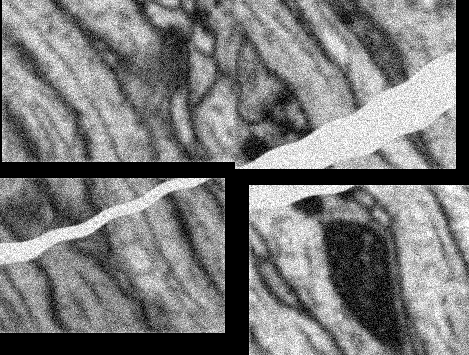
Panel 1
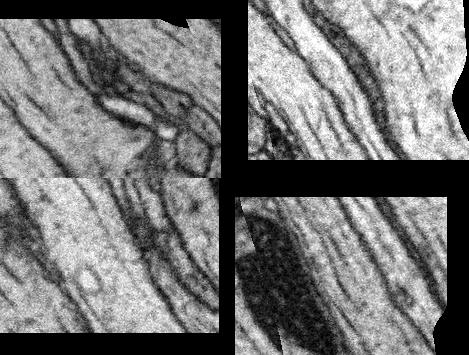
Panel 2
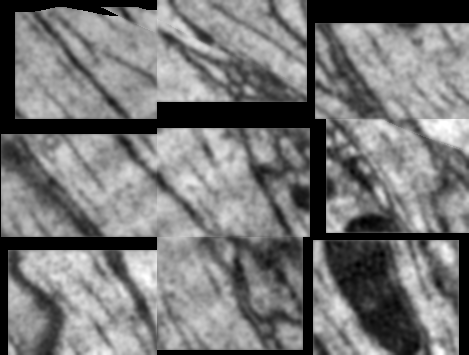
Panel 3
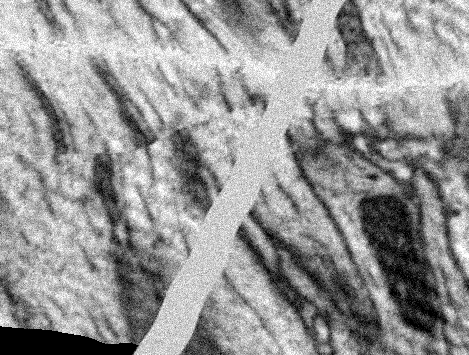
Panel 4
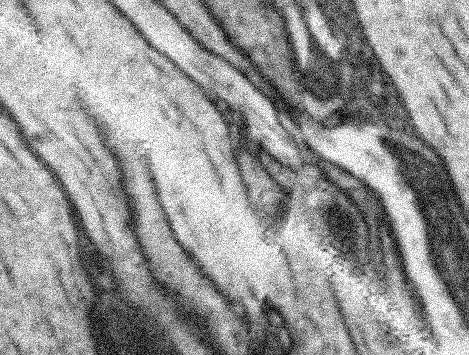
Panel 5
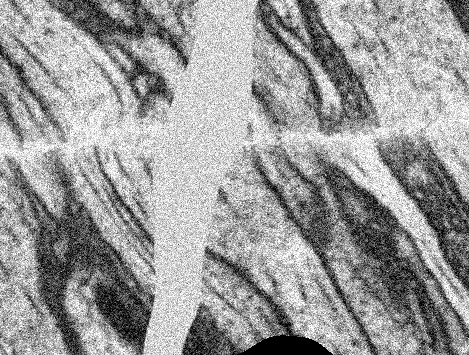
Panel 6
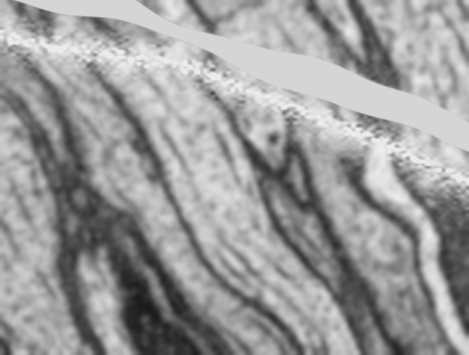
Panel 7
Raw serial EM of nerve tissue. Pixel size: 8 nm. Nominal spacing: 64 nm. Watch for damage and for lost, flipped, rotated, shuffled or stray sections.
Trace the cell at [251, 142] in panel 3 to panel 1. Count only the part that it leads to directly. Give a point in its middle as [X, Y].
[223, 14]

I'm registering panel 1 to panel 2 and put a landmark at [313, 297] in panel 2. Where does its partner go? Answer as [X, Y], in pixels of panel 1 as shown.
[396, 306]

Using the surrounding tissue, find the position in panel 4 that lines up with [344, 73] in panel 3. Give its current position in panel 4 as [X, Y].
[360, 40]

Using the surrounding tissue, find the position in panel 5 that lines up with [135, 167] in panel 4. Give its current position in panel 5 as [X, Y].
[110, 240]

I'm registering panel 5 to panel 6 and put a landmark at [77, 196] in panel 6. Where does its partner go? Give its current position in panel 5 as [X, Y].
[123, 220]

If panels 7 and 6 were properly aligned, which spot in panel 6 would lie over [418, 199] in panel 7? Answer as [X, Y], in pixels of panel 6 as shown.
[408, 191]

